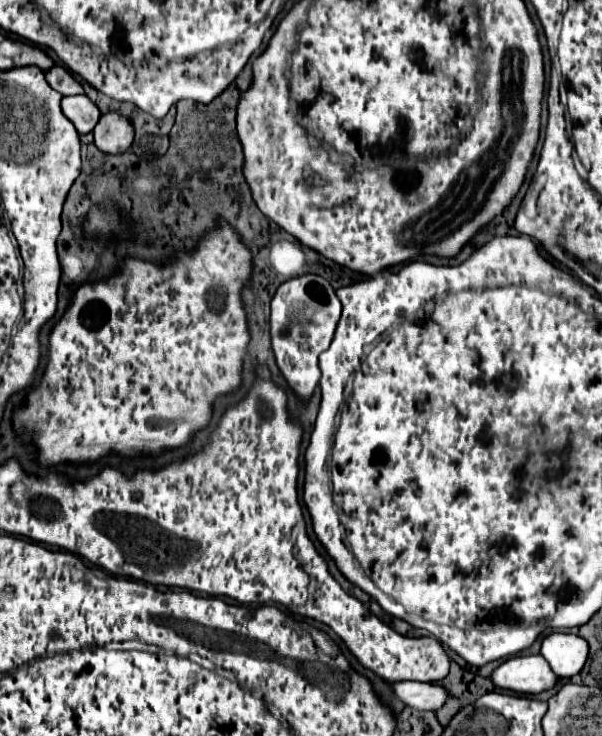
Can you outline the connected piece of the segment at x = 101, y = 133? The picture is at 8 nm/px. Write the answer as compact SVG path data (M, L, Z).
M106 113L100 117L98 125L94 127L94 145L102 153L118 155L128 151L132 139L134 139L134 129L126 117L120 113Z

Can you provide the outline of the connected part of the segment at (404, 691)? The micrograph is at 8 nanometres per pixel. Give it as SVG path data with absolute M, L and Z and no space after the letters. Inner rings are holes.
M396 681L392 685L394 695L416 711L438 711L448 699L448 691L434 683L418 683L418 681Z

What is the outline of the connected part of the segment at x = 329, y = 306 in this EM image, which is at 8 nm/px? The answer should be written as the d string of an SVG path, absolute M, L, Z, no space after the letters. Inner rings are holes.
M314 273L288 279L278 287L272 299L270 333L272 333L272 349L276 355L276 363L282 375L286 377L288 385L304 399L308 399L314 387L318 385L320 379L318 355L330 347L340 313L342 313L342 303L338 301L334 287L330 285L328 279Z

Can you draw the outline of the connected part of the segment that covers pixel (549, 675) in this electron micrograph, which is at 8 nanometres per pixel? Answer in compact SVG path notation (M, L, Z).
M518 655L498 665L492 675L492 683L516 693L542 693L556 683L556 675L550 671L542 655Z

